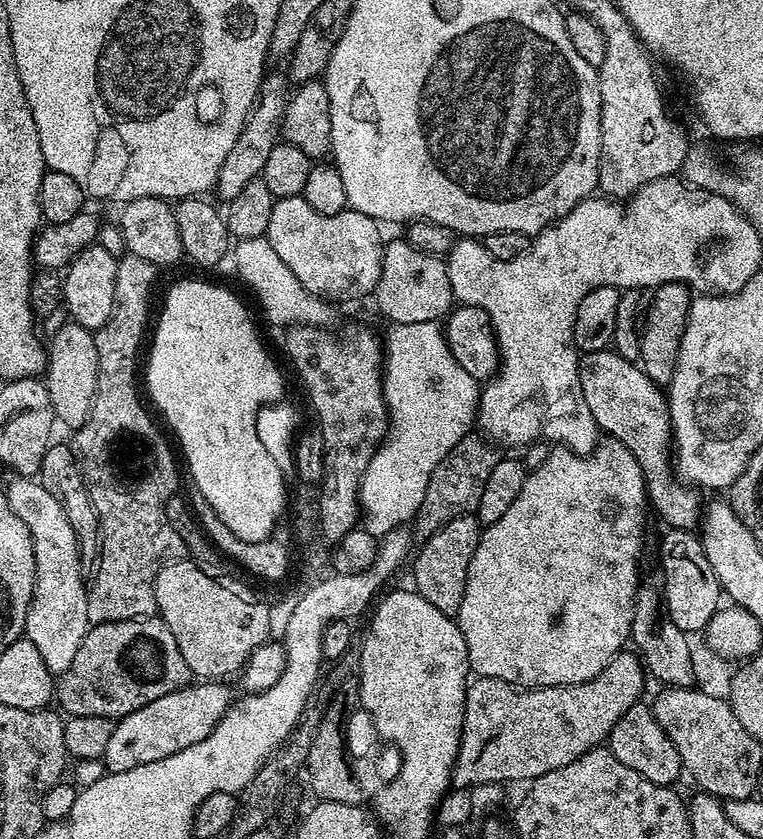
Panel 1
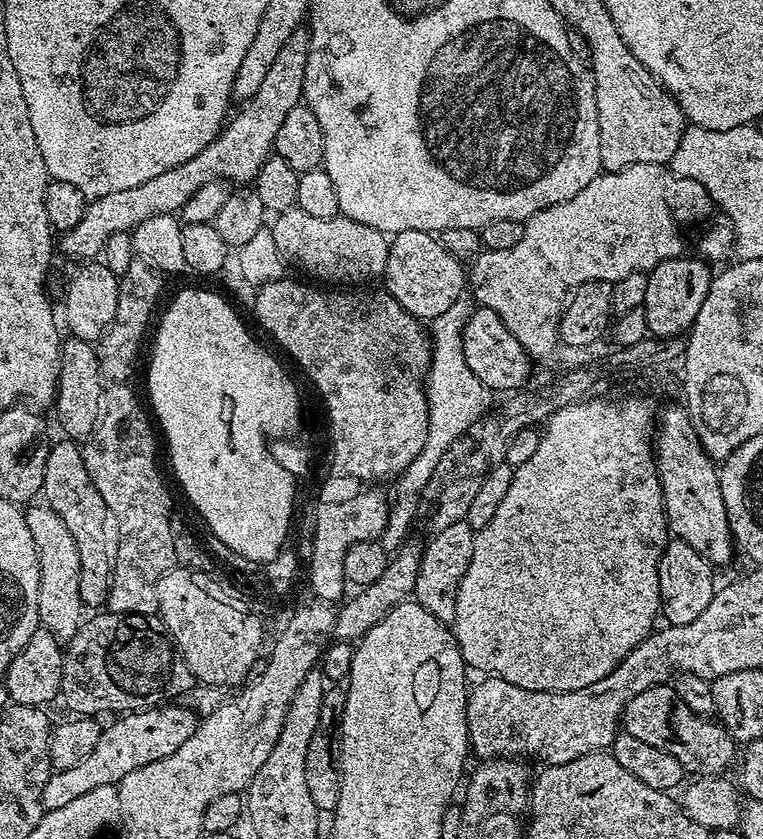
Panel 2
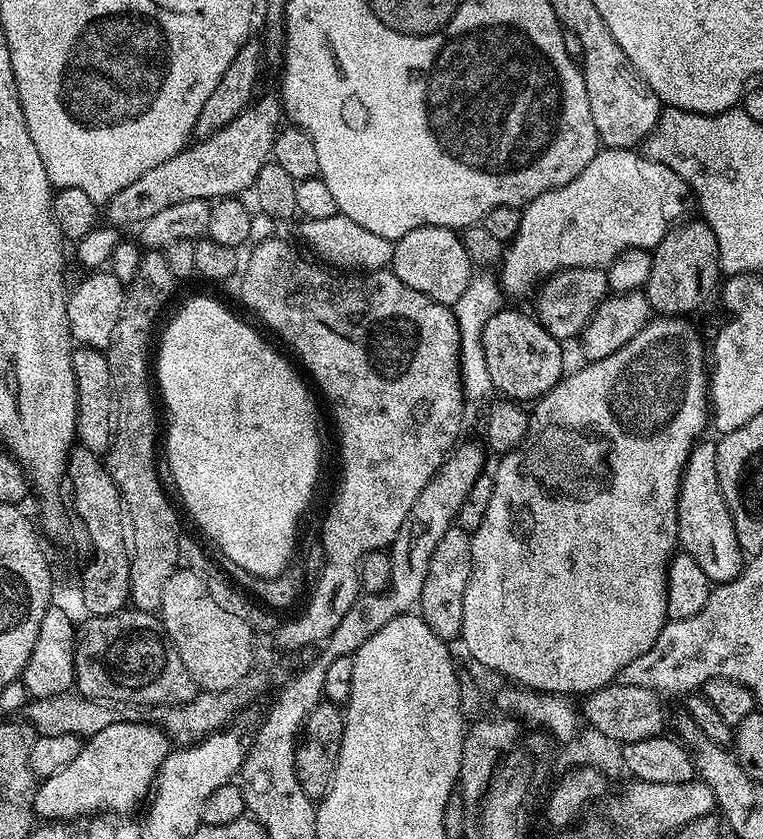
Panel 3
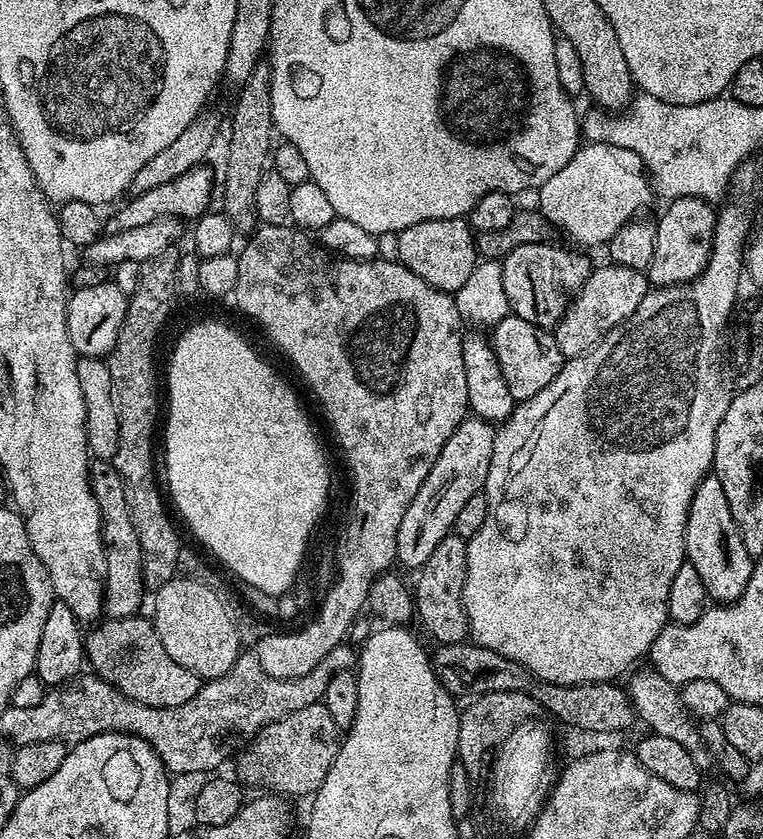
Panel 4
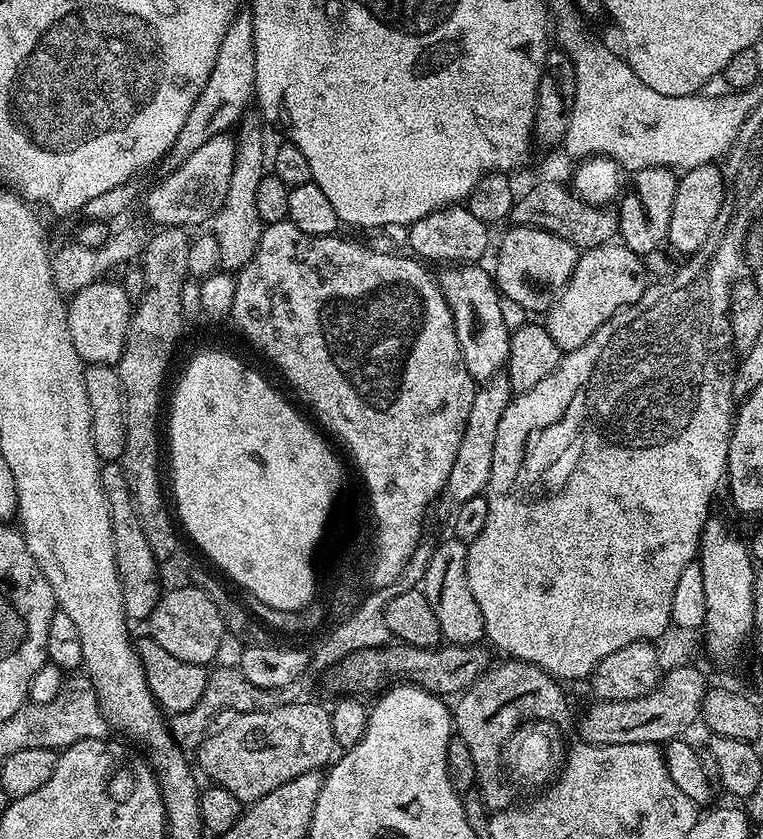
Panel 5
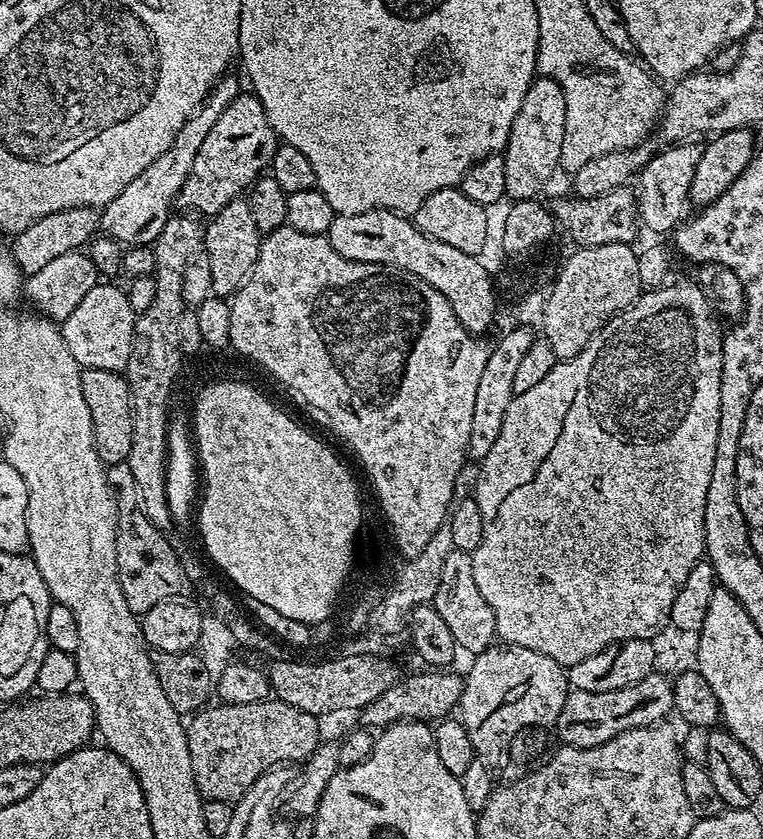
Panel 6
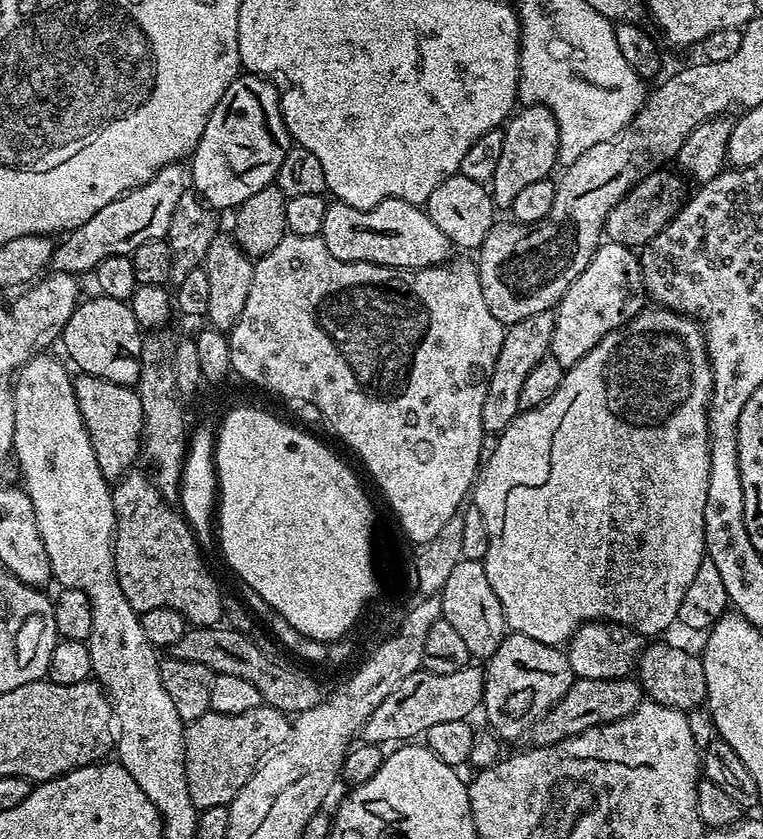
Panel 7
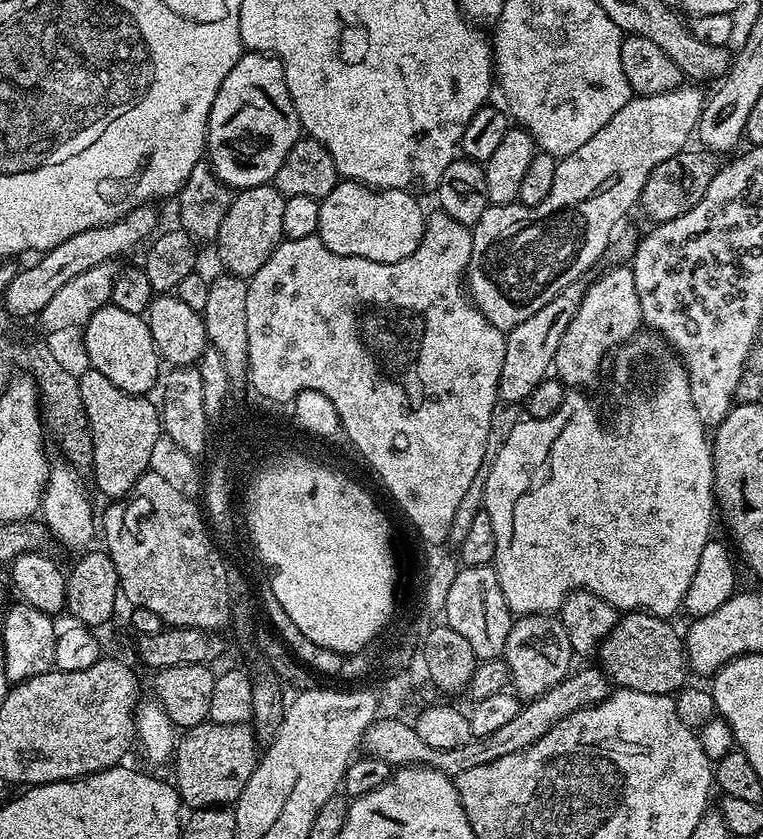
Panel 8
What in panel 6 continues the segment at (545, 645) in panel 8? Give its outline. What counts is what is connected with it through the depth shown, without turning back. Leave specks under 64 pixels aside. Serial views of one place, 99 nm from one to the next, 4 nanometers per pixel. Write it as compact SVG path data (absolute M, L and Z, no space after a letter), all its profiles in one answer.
M493 644L484 652L479 652L473 657L473 664L468 672L464 676L464 688L460 703L458 705L458 714L462 724L466 726L467 734L470 736L471 745L474 746L477 755L489 763L489 765L497 766L514 766L514 746L516 742L534 742L534 740L516 740L520 736L516 736L516 732L520 732L520 728L528 728L528 724L534 724L534 735L536 734L536 728L545 728L547 731L551 731L555 727L558 714L561 713L565 706L565 700L569 694L568 687L568 675L564 666L552 658L545 655L538 654L537 651L529 650L525 647L514 646L513 644Z

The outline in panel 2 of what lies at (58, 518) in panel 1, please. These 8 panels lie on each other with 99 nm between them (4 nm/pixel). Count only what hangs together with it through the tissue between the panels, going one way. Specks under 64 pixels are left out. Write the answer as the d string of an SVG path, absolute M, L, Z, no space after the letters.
M32 522L30 534L40 553L40 585L38 586L40 623L49 632L54 633L57 640L67 642L74 638L86 612L82 594L78 590L80 555L78 546L74 542L74 534L70 534L70 530L66 530L66 526L59 522L53 524Z

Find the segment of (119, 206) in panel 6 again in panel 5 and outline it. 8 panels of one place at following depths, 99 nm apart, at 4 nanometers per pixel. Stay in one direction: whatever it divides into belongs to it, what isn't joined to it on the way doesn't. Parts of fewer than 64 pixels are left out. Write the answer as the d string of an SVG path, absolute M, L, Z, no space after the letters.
M240 10L222 37L222 46L218 46L218 58L214 58L214 70L210 70L210 78L206 78L202 94L198 94L194 106L190 106L190 114L186 114L186 122L182 122L182 130L178 130L178 138L174 138L174 146L166 157L167 167L175 169L182 166L184 160L200 146L204 146L216 135L235 129L241 116L249 111L255 90L254 22L251 11Z

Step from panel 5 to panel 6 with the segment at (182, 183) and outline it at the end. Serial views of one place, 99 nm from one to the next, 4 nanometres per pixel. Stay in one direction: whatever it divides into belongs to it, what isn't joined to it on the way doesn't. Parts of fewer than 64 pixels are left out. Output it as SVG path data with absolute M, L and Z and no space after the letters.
M242 92L222 112L209 136L202 142L195 155L194 170L177 196L177 205L199 215L216 215L230 201L241 197L265 173L279 145L260 100L253 93Z

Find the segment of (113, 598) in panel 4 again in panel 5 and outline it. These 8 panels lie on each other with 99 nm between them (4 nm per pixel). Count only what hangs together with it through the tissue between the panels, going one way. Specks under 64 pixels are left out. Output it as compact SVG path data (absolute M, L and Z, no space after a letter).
M101 463L100 484L104 488L104 495L108 498L108 509L112 515L114 554L116 555L118 578L122 586L124 614L129 621L144 622L151 616L154 606L162 595L162 585L156 570L156 559L150 550L150 542L146 542L146 534L142 534L142 526L136 520L136 511L132 509L132 498L128 495L128 482L124 479L124 470L119 463Z

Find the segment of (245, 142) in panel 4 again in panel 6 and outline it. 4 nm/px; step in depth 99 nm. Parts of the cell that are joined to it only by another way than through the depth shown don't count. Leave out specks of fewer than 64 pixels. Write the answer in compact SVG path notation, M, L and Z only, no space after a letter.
M237 198L207 221L204 229L203 251L210 258L213 296L231 298L247 282L258 262L262 234L254 222L252 205L247 199Z

